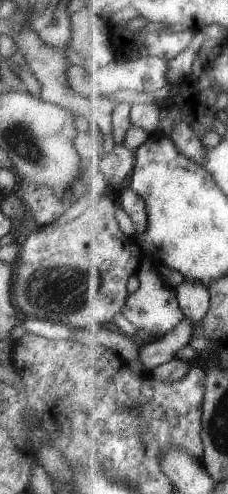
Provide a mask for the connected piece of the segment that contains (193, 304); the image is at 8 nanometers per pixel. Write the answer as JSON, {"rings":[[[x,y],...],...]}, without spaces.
{"rings":[[[185,279],[177,288],[177,297],[184,314],[197,326],[203,326],[212,301],[210,287],[201,281]]]}

